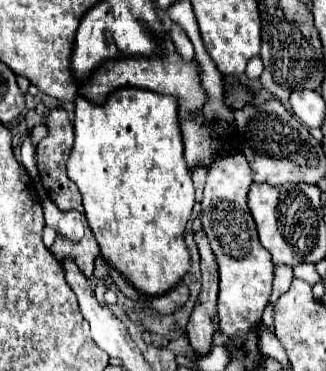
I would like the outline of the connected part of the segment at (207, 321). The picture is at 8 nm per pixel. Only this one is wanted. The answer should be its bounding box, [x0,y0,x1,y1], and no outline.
[185,231,219,355]

